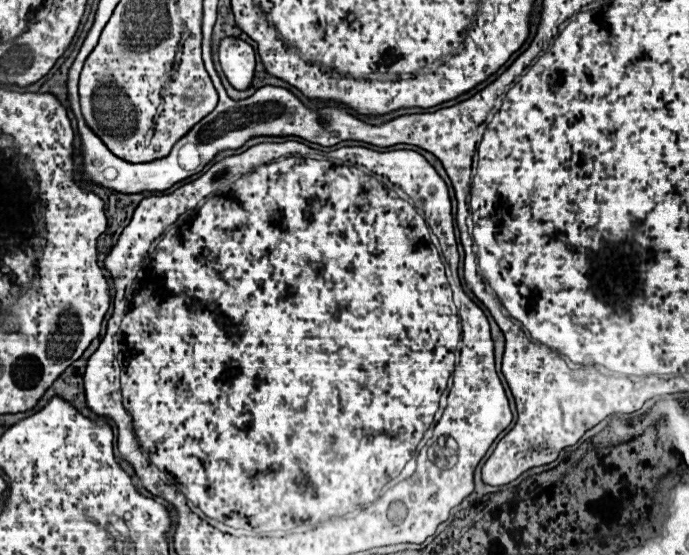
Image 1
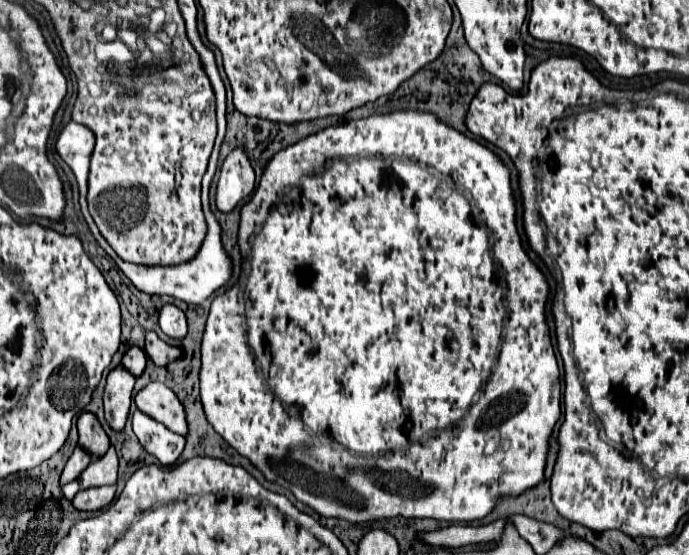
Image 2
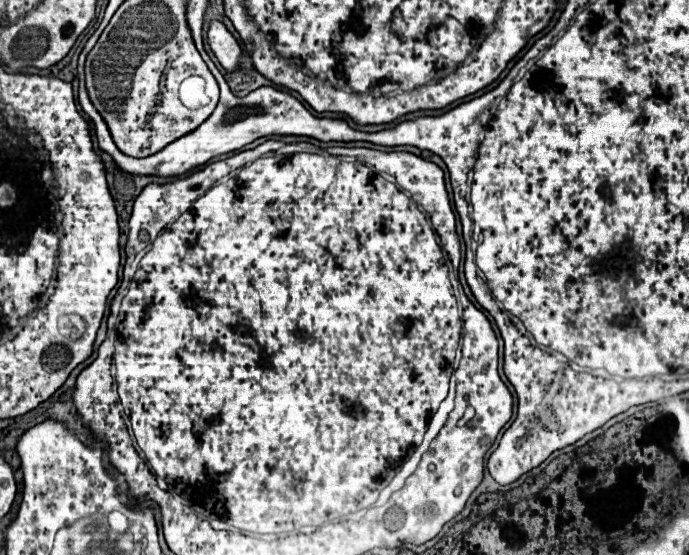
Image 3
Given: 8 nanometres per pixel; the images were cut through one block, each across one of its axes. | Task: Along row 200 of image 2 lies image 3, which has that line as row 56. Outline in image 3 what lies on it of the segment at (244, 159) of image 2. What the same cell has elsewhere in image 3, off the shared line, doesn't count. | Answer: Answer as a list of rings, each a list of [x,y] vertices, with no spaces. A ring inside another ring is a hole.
[[[210,20],[208,26],[208,44],[212,48],[212,52],[216,54],[216,58],[220,60],[220,64],[232,72],[238,66],[238,58],[242,54],[240,44],[236,42],[236,38],[226,30],[226,26],[218,20]]]

